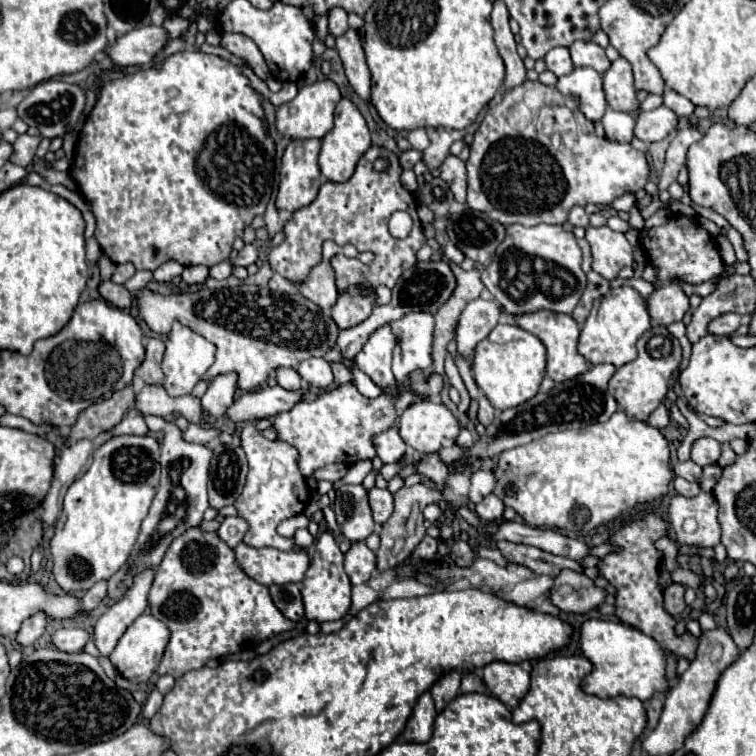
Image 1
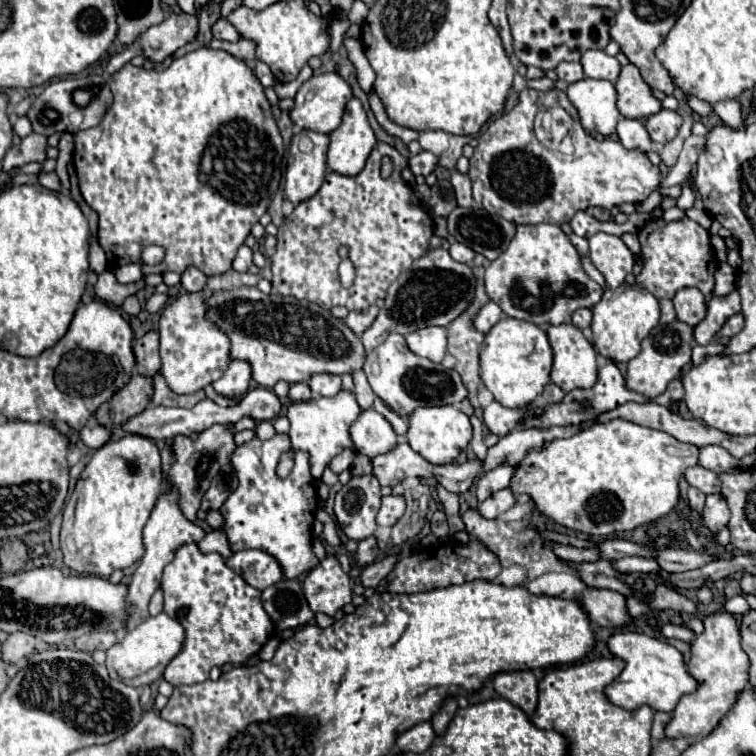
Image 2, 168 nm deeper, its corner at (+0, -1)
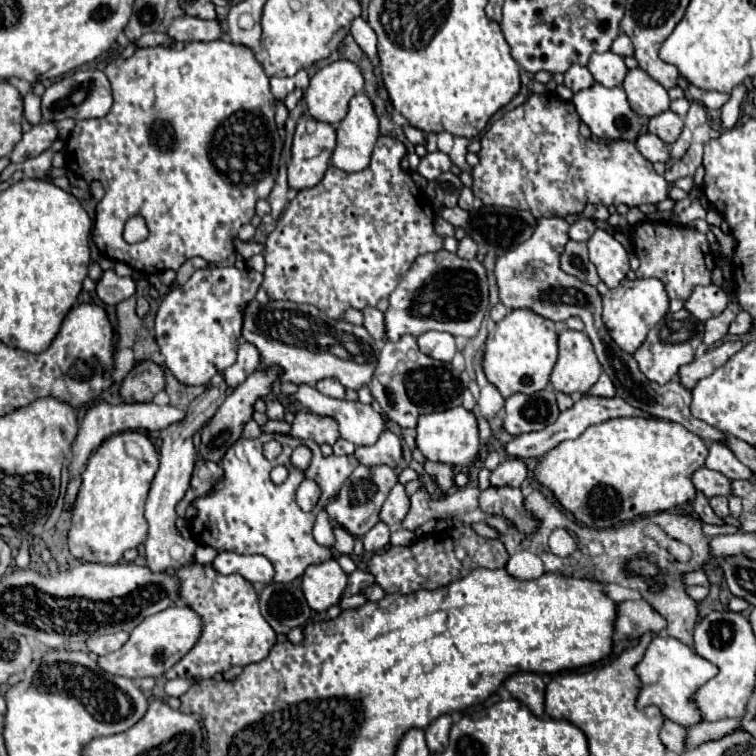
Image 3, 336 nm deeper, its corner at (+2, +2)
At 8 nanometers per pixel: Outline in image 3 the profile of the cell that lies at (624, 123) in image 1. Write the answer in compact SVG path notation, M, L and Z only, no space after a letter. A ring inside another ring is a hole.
M650 132L638 136L636 148L650 162L668 162L670 160L670 148L668 148L668 144L662 142L658 136L654 136Z

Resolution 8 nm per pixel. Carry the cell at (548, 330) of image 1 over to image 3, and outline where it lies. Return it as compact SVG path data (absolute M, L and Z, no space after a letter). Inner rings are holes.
M564 328L558 334L558 344L560 356L550 374L554 390L564 394L586 394L602 372L590 338L584 332Z

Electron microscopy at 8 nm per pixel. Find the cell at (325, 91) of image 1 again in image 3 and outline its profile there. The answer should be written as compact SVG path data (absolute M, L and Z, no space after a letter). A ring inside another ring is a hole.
M338 60L310 78L310 86L304 92L308 112L322 122L338 124L346 112L352 96L362 92L364 76L350 60Z

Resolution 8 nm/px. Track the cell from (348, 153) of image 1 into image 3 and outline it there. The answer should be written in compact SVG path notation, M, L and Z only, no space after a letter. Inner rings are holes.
M356 94L350 100L350 110L336 132L338 144L332 154L332 164L344 172L364 170L370 162L376 138L380 136L378 116L366 94Z

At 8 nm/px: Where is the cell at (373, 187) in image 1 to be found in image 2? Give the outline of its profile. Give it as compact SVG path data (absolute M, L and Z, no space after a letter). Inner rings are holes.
M378 143L366 161L366 167L358 175L344 177L338 173L328 173L320 191L314 197L302 201L292 211L292 215L284 219L284 223L278 229L278 245L272 257L274 289L280 295L306 299L324 309L330 309L334 305L344 305L346 309L364 311L370 305L374 305L376 299L384 299L388 287L396 281L398 273L402 273L402 269L408 269L418 257L422 257L428 251L428 239L434 235L432 217L424 209L420 209L420 201L414 197L412 189L400 177L400 171L406 165L408 165L408 159L402 157L394 147L390 147L388 143ZM382 155L392 157L394 167L396 167L388 179L380 177ZM340 245L348 247L348 257L356 267L356 281L350 289L344 289L338 279L338 263L340 263L338 247Z

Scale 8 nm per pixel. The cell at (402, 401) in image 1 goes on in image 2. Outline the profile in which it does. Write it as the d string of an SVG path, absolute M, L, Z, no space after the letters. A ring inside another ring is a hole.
M356 369L356 371L352 373L352 379L354 379L354 387L356 387L354 393L356 393L356 399L358 399L358 405L360 405L362 409L370 409L370 407L374 405L376 395L374 395L372 387L368 385L368 379L366 379L364 371L362 371L362 369Z

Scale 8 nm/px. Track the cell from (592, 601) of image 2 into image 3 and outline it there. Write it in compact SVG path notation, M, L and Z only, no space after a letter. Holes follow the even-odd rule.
M646 600L620 602L616 618L616 634L620 640L640 638L646 632L660 634L666 628L664 616L660 616Z

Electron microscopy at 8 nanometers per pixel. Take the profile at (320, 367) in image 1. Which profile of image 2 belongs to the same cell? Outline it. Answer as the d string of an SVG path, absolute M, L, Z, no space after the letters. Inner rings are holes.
M314 373L314 377L310 377L308 381L310 389L314 395L320 397L332 397L342 389L342 379L340 375L330 375L330 373Z

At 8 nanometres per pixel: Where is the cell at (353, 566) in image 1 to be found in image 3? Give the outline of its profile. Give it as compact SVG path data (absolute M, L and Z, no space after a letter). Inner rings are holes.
M382 520L362 538L366 552L378 552L378 550L382 550L388 540L390 540L390 528Z

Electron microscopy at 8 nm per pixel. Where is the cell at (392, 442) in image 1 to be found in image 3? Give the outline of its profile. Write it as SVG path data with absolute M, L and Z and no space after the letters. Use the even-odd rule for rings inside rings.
M302 384L296 400L318 416L330 416L338 422L340 436L356 446L370 446L384 432L384 418L368 404L336 400L320 394L316 388Z

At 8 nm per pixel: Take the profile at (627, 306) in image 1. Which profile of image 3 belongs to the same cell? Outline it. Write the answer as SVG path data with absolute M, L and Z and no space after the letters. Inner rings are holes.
M636 278L636 280L624 280L620 282L618 288L610 290L604 298L604 312L602 312L602 320L606 324L606 328L610 330L612 340L626 352L634 354L642 342L646 340L648 332L664 318L664 314L668 312L670 306L670 298L668 292L664 290L664 282L660 282L658 278Z

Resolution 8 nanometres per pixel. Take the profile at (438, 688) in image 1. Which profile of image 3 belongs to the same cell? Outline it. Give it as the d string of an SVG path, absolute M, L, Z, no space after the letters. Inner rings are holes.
M446 714L446 716L440 716L438 720L434 720L434 722L424 730L426 744L428 744L428 748L430 748L432 754L444 752L444 748L448 746L450 728L452 728L452 720L450 720L450 716Z

